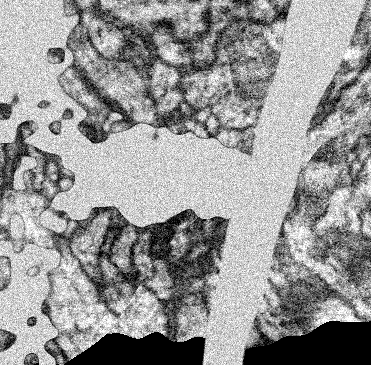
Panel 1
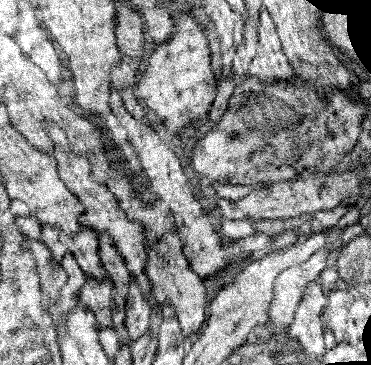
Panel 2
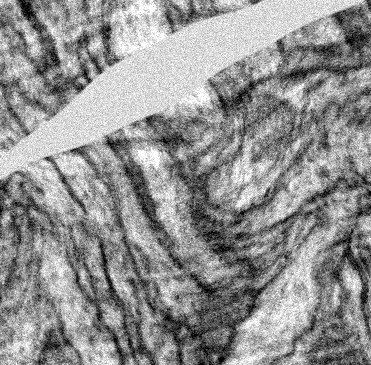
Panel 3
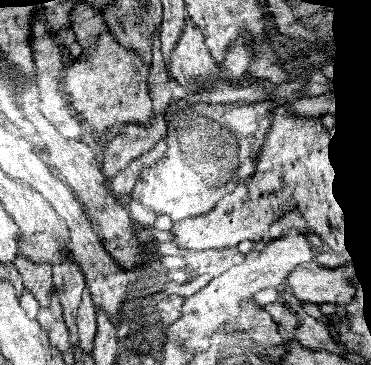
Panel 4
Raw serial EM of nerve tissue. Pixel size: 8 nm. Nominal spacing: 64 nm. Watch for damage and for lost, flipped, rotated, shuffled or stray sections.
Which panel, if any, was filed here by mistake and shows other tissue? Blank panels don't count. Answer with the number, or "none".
none

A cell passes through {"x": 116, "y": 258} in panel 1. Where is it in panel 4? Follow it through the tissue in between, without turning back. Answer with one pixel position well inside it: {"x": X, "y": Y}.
{"x": 86, "y": 319}

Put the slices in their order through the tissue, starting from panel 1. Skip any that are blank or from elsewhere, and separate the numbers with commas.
1, 4, 3, 2

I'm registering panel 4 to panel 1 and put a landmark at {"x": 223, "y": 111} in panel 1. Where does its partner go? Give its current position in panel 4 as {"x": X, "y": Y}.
{"x": 172, "y": 199}

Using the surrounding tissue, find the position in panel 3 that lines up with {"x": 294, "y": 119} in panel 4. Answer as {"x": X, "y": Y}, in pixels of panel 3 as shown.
{"x": 341, "y": 90}

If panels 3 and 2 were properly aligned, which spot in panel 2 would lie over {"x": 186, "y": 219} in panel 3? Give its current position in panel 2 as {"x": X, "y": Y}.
{"x": 176, "y": 184}

